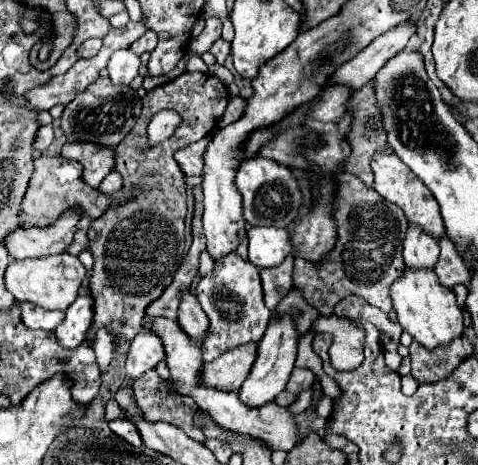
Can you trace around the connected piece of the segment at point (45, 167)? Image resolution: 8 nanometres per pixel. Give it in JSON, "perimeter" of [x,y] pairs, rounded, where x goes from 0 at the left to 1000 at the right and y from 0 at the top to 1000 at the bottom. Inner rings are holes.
{"perimeter":[[[77,338],[69,346],[69,359],[73,363],[61,389],[61,406],[44,432],[48,462],[40,462],[40,488],[103,488],[119,475],[119,467],[128,467],[128,458],[136,458],[136,449],[165,445],[169,475],[161,480],[161,501],[153,510],[153,523],[144,527],[144,535],[136,535],[144,548],[165,548],[169,540],[186,535],[186,514],[182,514],[182,492],[190,484],[186,475],[207,471],[228,445],[253,441],[291,419],[287,406],[278,406],[278,415],[262,415],[262,406],[253,406],[245,415],[220,419],[207,406],[186,402],[169,381],[174,355],[165,346],[140,346],[128,338]]]}

